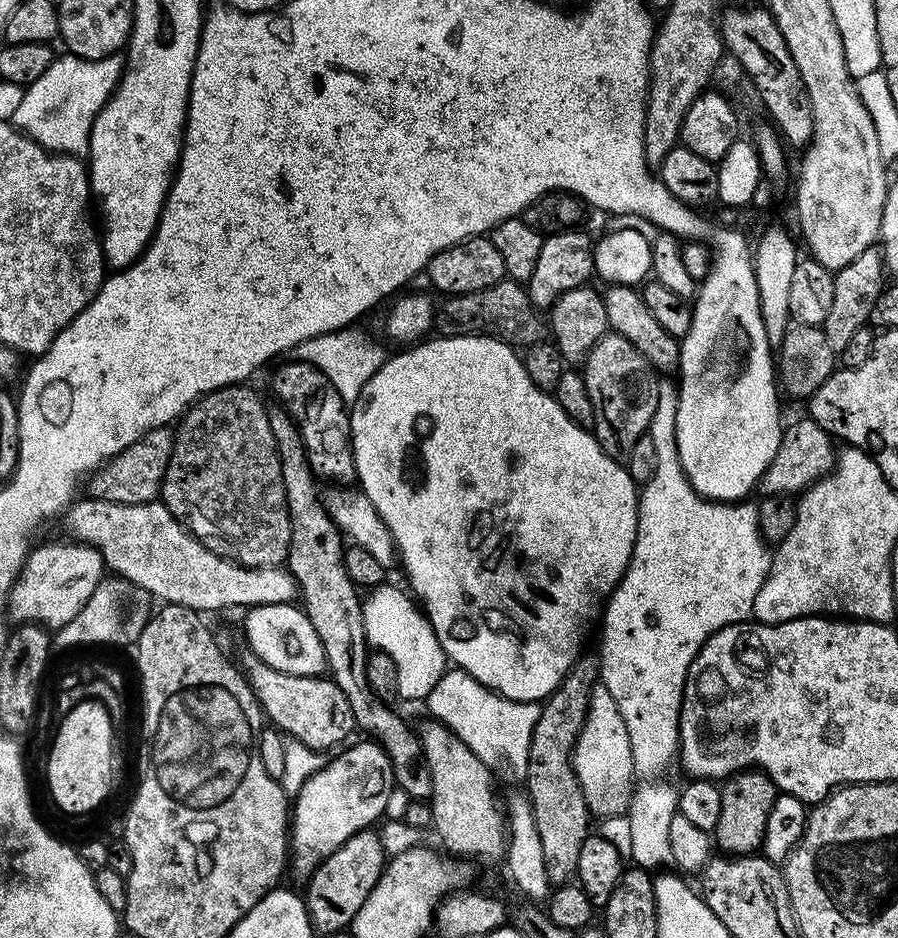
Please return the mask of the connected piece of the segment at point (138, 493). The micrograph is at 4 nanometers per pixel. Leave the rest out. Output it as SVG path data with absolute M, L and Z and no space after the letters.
M171 427L155 428L146 433L138 442L134 442L126 450L122 450L117 456L100 465L91 476L87 477L87 495L89 497L114 502L115 504L151 504L160 495L160 487L166 478L166 466L170 466L170 458L174 450L176 437Z

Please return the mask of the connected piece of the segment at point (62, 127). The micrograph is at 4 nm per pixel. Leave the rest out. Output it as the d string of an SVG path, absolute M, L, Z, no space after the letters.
M63 55L53 59L50 70L46 70L38 82L24 88L24 97L22 102L18 102L11 123L53 154L84 154L88 150L88 135L94 118L120 82L122 60L119 55L101 60Z

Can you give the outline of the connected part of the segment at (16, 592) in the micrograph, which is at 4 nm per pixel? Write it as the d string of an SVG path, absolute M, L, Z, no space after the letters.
M67 542L68 544L44 544L41 548L33 547L24 561L22 570L17 574L8 592L8 619L16 624L43 624L49 630L66 626L90 602L90 594L100 585L106 576L106 565L102 554L89 544Z

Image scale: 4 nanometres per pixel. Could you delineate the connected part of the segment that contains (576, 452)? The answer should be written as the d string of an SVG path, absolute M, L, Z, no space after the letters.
M425 339L423 342L417 342L411 346L400 350L397 356L389 355L385 359L384 365L366 382L362 394L357 398L355 404L351 405L350 415L352 417L352 445L354 446L354 458L356 459L356 480L362 489L366 498L374 506L374 510L386 522L388 529L392 531L392 537L396 543L399 563L404 563L404 572L408 575L407 587L411 595L417 601L424 600L422 611L428 617L430 626L436 632L438 642L442 646L445 657L452 660L457 669L466 674L470 674L482 686L486 686L491 692L497 692L500 696L505 696L518 702L530 702L531 704L543 702L551 696L553 690L561 684L566 678L577 660L582 655L580 647L584 644L584 635L588 632L588 627L592 624L592 619L599 617L602 612L602 605L611 597L613 590L620 584L624 577L624 572L628 568L628 563L634 550L636 541L636 510L638 507L638 485L633 482L628 473L627 467L619 460L611 460L602 450L602 446L597 442L595 435L589 429L579 428L567 414L558 406L558 402L549 393L543 392L530 378L524 369L524 361L518 355L517 349L510 344L503 344L501 340L491 342L441 342L439 339Z

